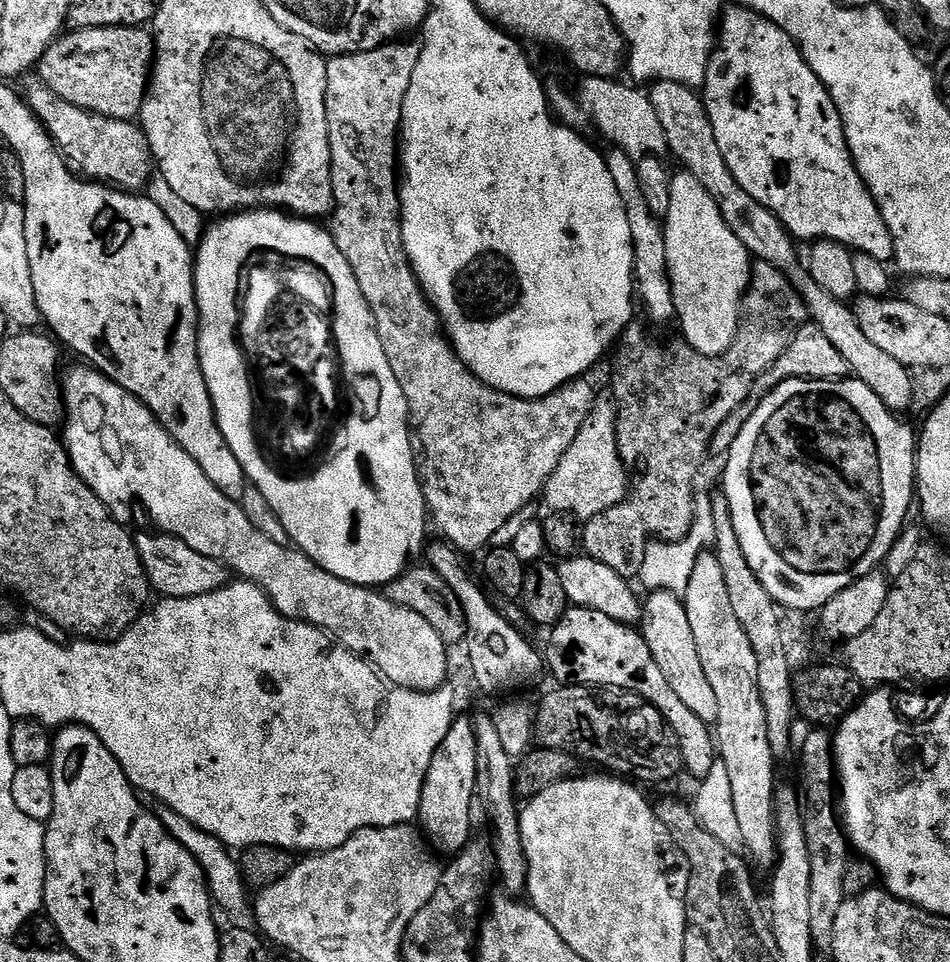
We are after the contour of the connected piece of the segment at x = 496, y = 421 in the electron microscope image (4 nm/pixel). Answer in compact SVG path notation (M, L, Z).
M389 42L380 48L369 52L355 52L349 56L334 56L328 60L326 70L326 122L328 123L328 137L330 138L330 154L332 155L332 202L333 209L330 213L330 231L338 250L342 250L346 262L350 262L350 270L354 270L354 278L358 278L358 290L362 290L362 298L366 298L366 306L370 306L370 314L376 323L378 338L382 342L382 350L386 350L386 362L390 362L390 370L394 370L394 378L398 378L398 386L402 386L402 394L406 394L406 406L408 407L408 419L414 429L415 439L424 447L422 452L422 487L424 490L424 502L427 511L436 519L440 532L445 541L451 544L457 552L469 554L479 553L492 544L494 534L510 522L514 514L525 511L532 499L543 493L545 484L558 470L558 462L570 450L574 438L582 430L586 418L592 409L592 403L596 401L597 389L592 389L588 378L571 380L569 384L563 384L558 390L554 390L545 396L539 396L536 400L523 400L521 396L511 396L501 392L498 388L492 388L489 384L483 384L477 376L473 375L464 363L460 361L451 343L446 339L446 333L441 325L440 316L428 301L424 291L420 289L418 278L412 269L410 258L406 254L406 246L402 242L402 222L400 221L400 186L398 183L398 137L400 134L400 119L402 118L402 102L406 102L406 90L410 90L410 78L418 66L420 49L414 43Z

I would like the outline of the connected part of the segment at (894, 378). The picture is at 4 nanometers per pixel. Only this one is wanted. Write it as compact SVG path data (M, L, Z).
M657 80L651 85L648 97L654 106L654 114L658 114L658 122L662 122L668 152L676 155L683 171L694 174L694 178L698 178L698 182L706 186L706 194L714 198L718 210L722 210L722 218L726 218L730 230L738 234L738 242L742 242L742 246L746 246L748 253L756 260L770 262L770 266L785 272L788 281L804 299L811 323L817 324L822 334L826 334L826 338L830 338L830 342L834 342L834 346L841 351L851 375L870 386L870 390L874 390L874 394L882 398L884 405L893 414L908 412L912 407L913 373L904 368L902 362L890 358L890 354L885 354L879 346L874 346L874 342L870 342L866 334L862 334L851 307L845 301L835 300L833 296L826 294L826 290L822 290L822 286L814 282L807 267L801 261L800 264L796 261L797 241L784 229L777 216L766 210L766 206L754 202L754 198L750 198L750 194L746 194L746 190L738 186L738 178L730 174L730 166L726 166L726 158L722 158L722 149L714 139L714 126L710 126L710 118L701 93L678 82Z

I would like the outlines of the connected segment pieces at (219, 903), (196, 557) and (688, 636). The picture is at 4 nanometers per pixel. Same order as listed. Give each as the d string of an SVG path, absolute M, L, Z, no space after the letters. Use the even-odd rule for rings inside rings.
M159 807L156 813L165 830L199 862L199 866L205 874L205 879L208 881L209 893L215 907L219 911L221 908L228 915L227 923L233 928L241 928L242 930L255 929L257 922L254 904L250 896L248 900L248 895L250 895L249 889L246 887L240 873L239 863L234 859L228 845L223 844L222 841L214 838L213 835L206 834L201 828L186 821L186 818L175 814L169 808Z
M151 530L135 537L136 550L148 576L149 585L161 593L161 597L177 600L178 598L194 598L198 594L210 594L229 583L230 572L224 564L214 558L206 558L206 554L198 554L198 550L190 550L186 542L169 532Z
M654 592L642 604L642 635L646 646L650 646L650 654L654 654L654 662L666 674L666 682L682 703L693 714L698 714L702 722L715 725L718 718L718 702L714 695L714 686L710 686L710 678L706 678L706 670L702 670L702 658L698 658L698 646L694 646L694 630L690 630L690 618L686 618L686 610L681 597L672 592Z

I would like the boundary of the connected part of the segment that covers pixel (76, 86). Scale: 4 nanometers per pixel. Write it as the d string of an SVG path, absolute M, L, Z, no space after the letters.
M147 27L81 28L65 31L49 45L40 58L38 79L50 90L54 90L58 98L79 108L85 108L87 112L96 112L107 120L135 121L144 104L153 63L154 36Z

